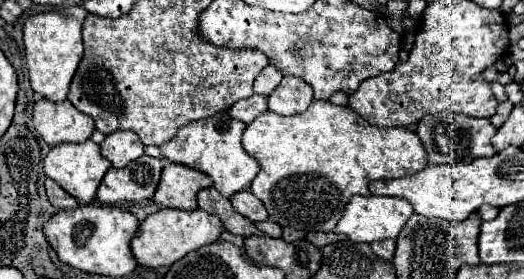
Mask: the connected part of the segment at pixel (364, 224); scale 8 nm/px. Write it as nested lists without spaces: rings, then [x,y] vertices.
[[[352,197],[346,205],[346,211],[342,219],[338,221],[334,233],[348,235],[354,243],[372,243],[372,241],[384,241],[388,237],[398,237],[400,229],[406,225],[410,215],[414,213],[412,205],[402,197]]]

